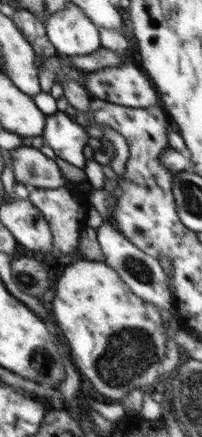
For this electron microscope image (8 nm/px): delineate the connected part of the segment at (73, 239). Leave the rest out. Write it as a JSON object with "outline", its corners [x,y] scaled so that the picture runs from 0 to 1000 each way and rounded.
{"outline":[[[351,416],[272,432],[149,430],[149,462],[233,503],[262,542],[262,581],[332,584],[386,568],[396,535],[426,517],[436,471],[371,439]]]}

